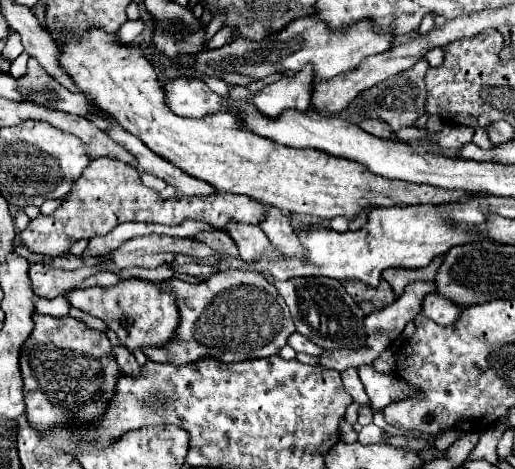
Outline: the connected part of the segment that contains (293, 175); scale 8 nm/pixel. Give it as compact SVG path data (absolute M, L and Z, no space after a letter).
M89 29L81 39L65 43L61 65L69 75L73 75L71 79L77 87L91 95L101 111L111 115L125 131L139 137L153 153L169 159L185 173L207 181L221 191L249 195L251 199L279 207L285 213L315 215L321 219L345 215L347 219L353 219L359 209L369 205L411 205L409 201L437 205L471 197L471 193L457 189L385 179L351 159L333 157L317 149L279 145L273 139L243 129L241 121L225 111L203 119L179 117L169 111L157 73L143 53L131 45L119 45L115 35L99 29Z

